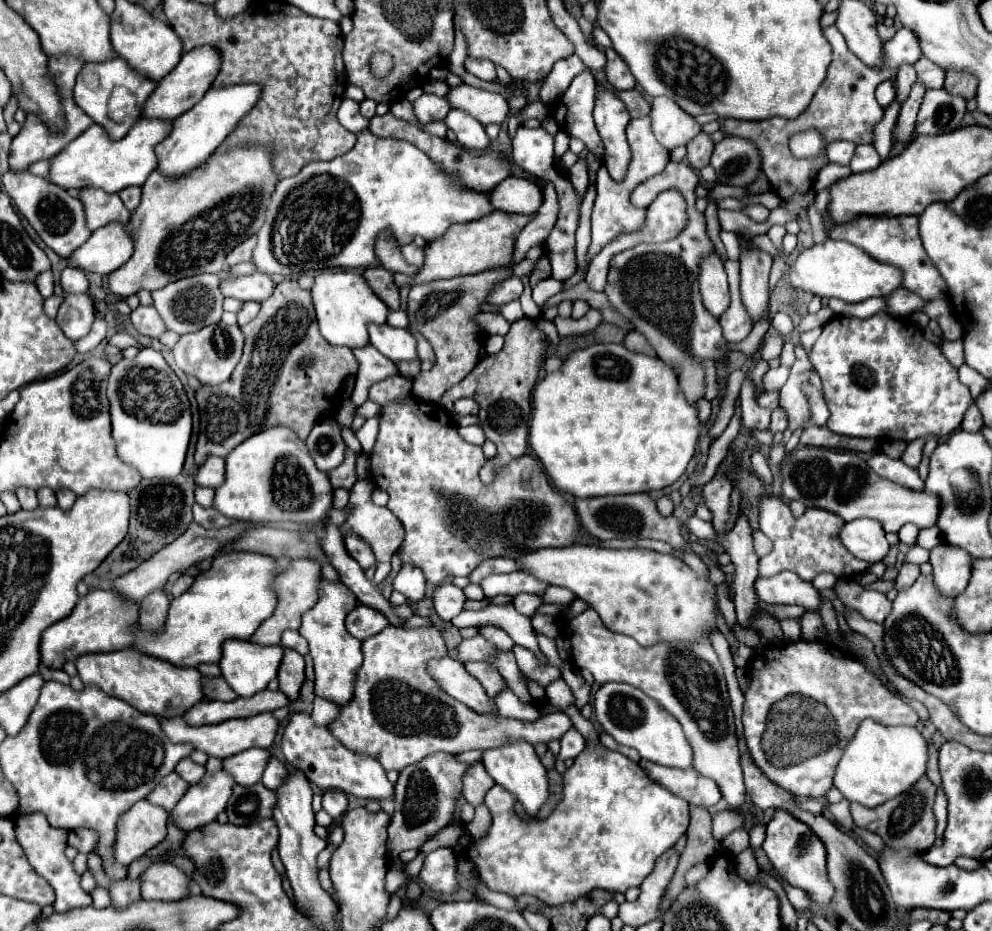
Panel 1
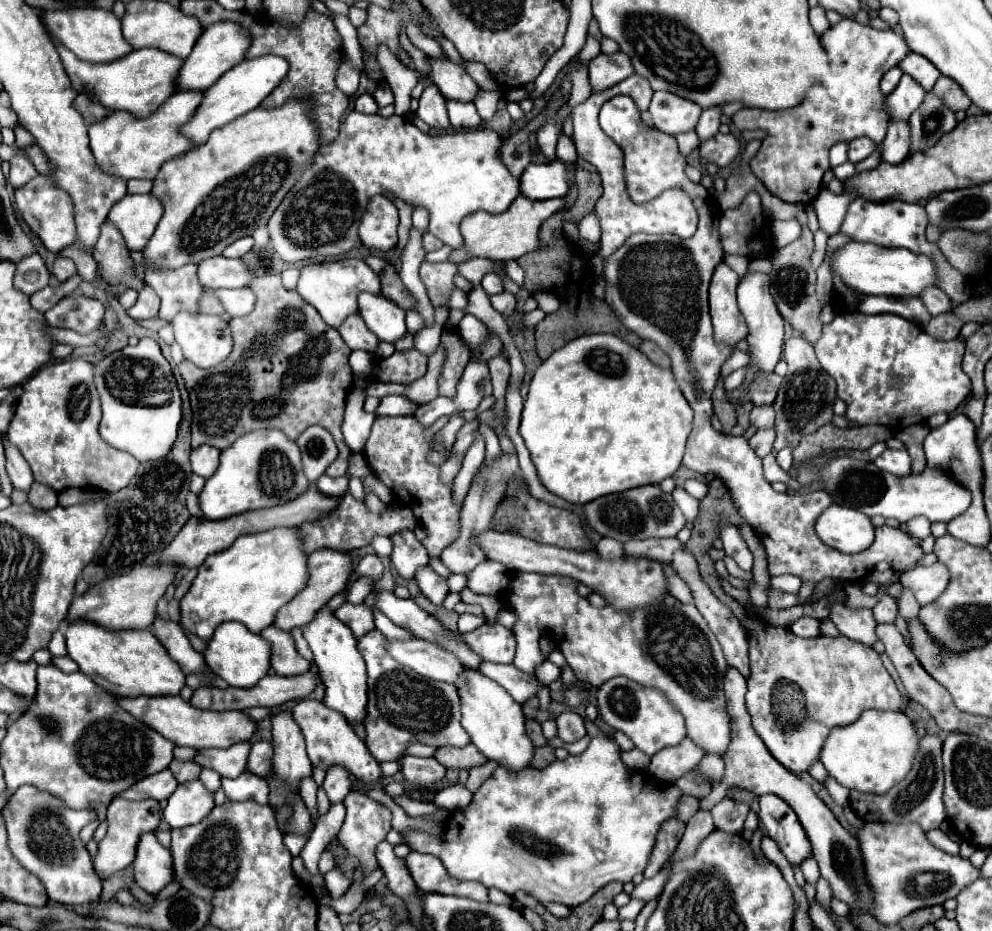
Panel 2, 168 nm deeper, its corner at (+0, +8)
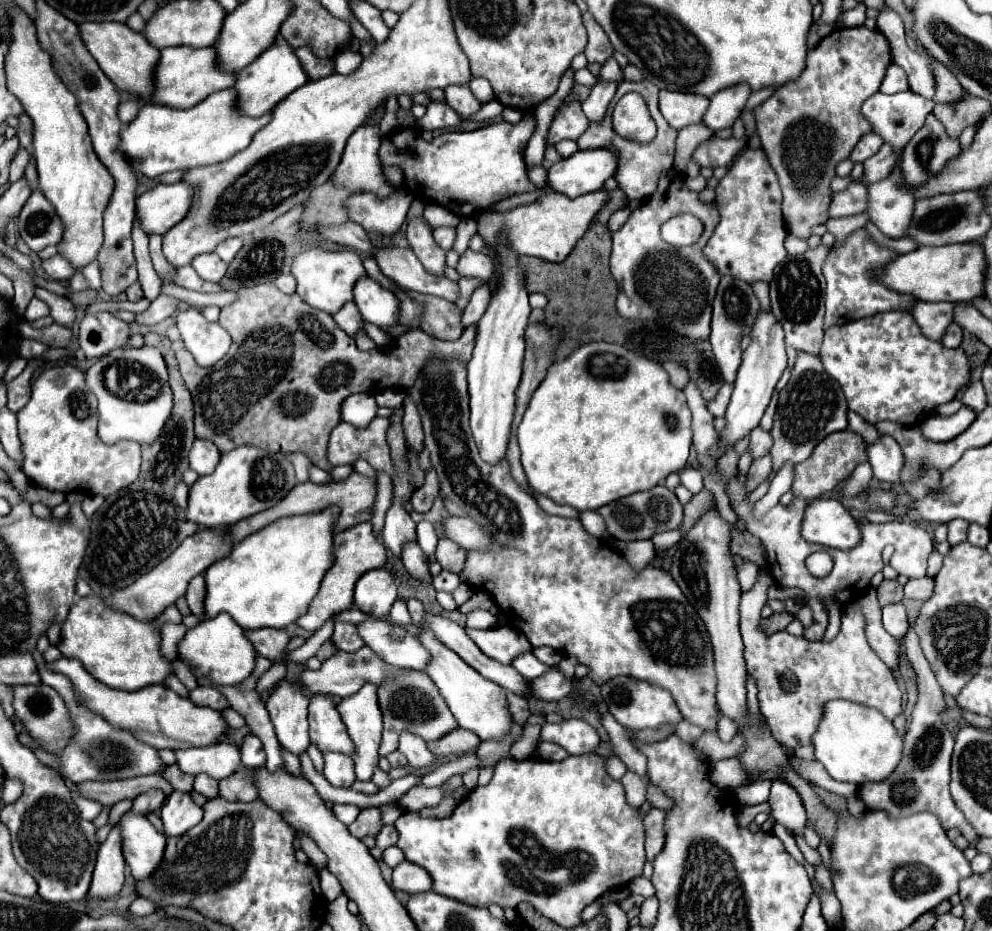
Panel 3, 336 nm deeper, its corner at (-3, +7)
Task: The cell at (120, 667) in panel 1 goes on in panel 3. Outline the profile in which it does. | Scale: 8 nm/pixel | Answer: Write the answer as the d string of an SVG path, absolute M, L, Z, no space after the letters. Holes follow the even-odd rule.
M95 595L81 597L71 605L67 621L61 625L61 641L57 649L63 657L79 659L85 671L97 681L121 691L137 691L147 685L165 683L175 671L171 661L161 653L161 631L157 627L111 609Z

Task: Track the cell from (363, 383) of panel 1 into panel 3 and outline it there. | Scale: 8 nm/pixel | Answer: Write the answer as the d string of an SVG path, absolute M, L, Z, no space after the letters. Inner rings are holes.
M353 301L345 303L343 309L333 315L333 319L353 339L357 337L359 331L363 331L363 317L359 315L359 309L357 309L357 305Z

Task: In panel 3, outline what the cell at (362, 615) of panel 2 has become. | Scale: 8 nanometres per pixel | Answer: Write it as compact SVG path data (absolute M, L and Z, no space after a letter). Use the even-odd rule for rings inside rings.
M335 623L335 633L333 633L333 643L341 649L341 651L357 651L359 647L365 645L365 641L359 637L357 633L357 625L353 623Z

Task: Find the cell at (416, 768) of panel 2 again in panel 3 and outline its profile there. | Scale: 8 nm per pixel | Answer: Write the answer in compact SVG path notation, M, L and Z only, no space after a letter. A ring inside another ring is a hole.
M403 733L399 737L399 751L407 757L409 765L415 771L427 769L435 761L435 755L427 749L427 743L423 739L419 739L417 735L411 735L411 733Z

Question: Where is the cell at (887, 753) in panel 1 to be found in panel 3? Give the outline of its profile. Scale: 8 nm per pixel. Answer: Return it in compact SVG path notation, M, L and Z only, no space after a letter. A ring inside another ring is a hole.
M831 701L825 707L825 717L819 723L819 731L813 735L813 747L815 747L815 757L817 761L827 769L827 773L835 781L849 781L855 785L863 783L881 783L885 781L899 765L903 757L903 737L897 733L895 725L883 717L879 711L847 703L847 701Z

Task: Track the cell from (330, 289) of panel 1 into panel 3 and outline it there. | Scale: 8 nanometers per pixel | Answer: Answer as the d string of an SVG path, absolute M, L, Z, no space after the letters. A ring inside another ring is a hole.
M319 247L303 251L291 265L291 273L297 279L297 295L311 307L323 309L335 315L345 303L353 301L353 287L363 279L365 267L355 251L325 251Z

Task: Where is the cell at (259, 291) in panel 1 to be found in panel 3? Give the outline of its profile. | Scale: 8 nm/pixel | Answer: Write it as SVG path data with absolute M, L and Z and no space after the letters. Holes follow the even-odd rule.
M217 253L199 255L199 257L193 259L191 265L199 273L201 279L213 281L213 283L219 283L225 277L225 273L227 273L227 263L223 263Z

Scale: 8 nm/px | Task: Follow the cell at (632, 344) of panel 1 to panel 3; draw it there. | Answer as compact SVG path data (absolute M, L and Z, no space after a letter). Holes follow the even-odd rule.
M665 361L665 363L663 363L663 369L669 373L671 383L673 383L675 387L683 389L683 387L687 385L689 373L687 373L687 369L685 369L681 363L677 363L677 361Z

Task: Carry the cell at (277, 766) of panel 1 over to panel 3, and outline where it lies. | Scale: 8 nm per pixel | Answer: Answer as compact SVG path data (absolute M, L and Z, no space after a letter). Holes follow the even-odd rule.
M247 735L243 739L243 745L241 745L241 761L251 771L263 767L263 763L265 763L265 751L263 751L263 743L259 741L259 737Z

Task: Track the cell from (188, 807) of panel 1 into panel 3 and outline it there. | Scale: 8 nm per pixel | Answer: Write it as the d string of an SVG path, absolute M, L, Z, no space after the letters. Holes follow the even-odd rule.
M173 791L163 803L159 817L165 825L165 833L169 837L179 837L203 819L203 807L193 801L191 793Z

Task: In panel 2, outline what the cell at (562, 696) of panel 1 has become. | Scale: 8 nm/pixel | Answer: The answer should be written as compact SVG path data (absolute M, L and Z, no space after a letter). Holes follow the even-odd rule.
M544 660L542 664L538 664L536 666L536 670L534 670L534 676L542 682L542 684L550 684L550 682L554 682L558 676L560 676L560 668L558 666L554 666L550 660Z

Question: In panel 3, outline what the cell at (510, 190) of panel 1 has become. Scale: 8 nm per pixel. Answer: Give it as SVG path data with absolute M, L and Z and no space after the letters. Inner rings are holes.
M577 151L551 165L547 185L567 197L579 197L599 191L613 173L615 155L611 155L611 151Z

